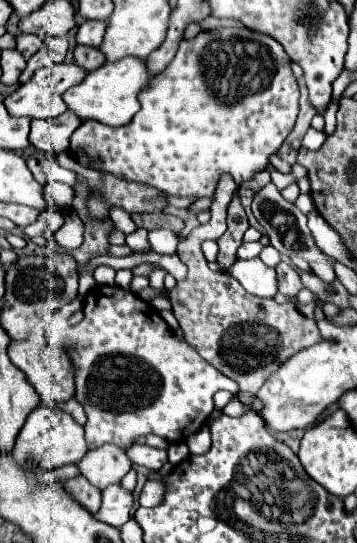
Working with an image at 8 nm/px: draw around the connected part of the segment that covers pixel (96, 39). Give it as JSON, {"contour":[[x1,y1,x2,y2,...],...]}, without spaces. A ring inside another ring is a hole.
{"contour":[[83,21,77,29,77,45,87,45,87,47,99,47,105,35,105,23,97,23,97,21]]}

